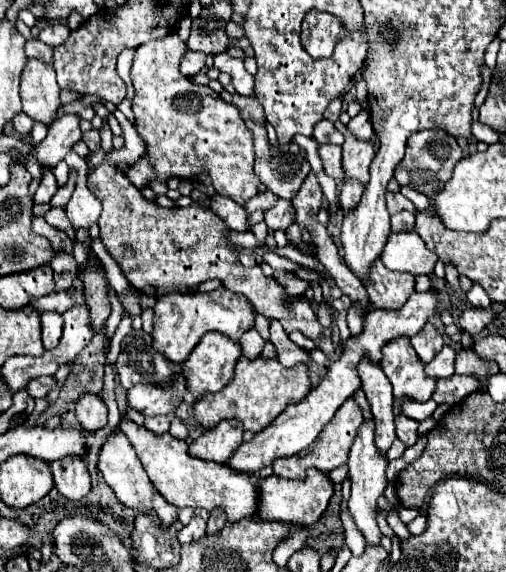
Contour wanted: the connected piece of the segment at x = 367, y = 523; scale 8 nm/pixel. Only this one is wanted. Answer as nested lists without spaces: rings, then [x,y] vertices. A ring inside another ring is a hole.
[[[374,420],[370,422],[362,422],[358,432],[356,432],[356,438],[354,438],[354,444],[352,444],[352,450],[350,450],[350,456],[348,456],[348,468],[350,468],[350,484],[352,484],[352,496],[350,496],[350,514],[356,522],[356,526],[362,530],[364,538],[368,544],[380,544],[380,538],[382,538],[382,532],[378,530],[378,524],[376,524],[376,500],[378,496],[384,492],[386,488],[386,466],[388,466],[388,460],[386,456],[382,456],[378,450],[376,450],[376,444],[372,442],[374,438]]]

